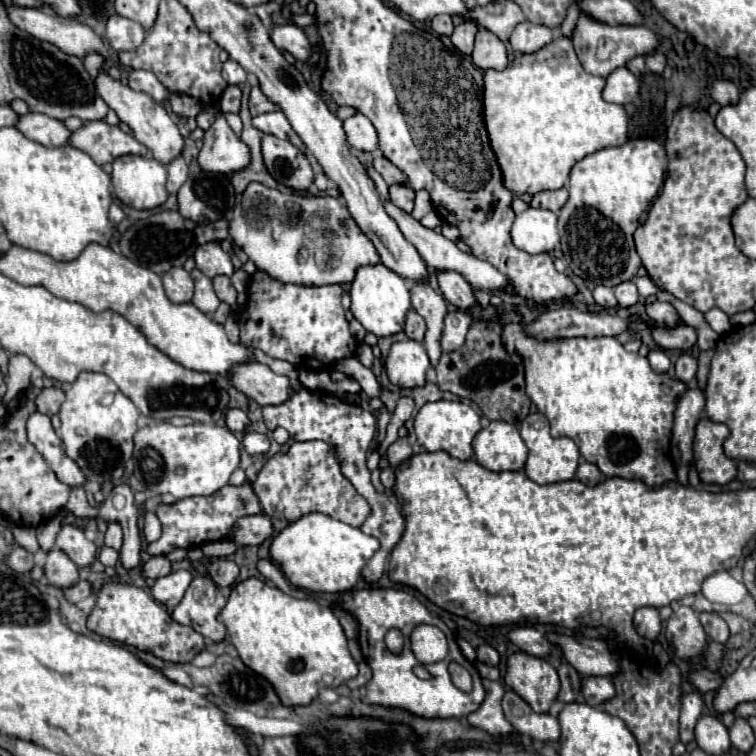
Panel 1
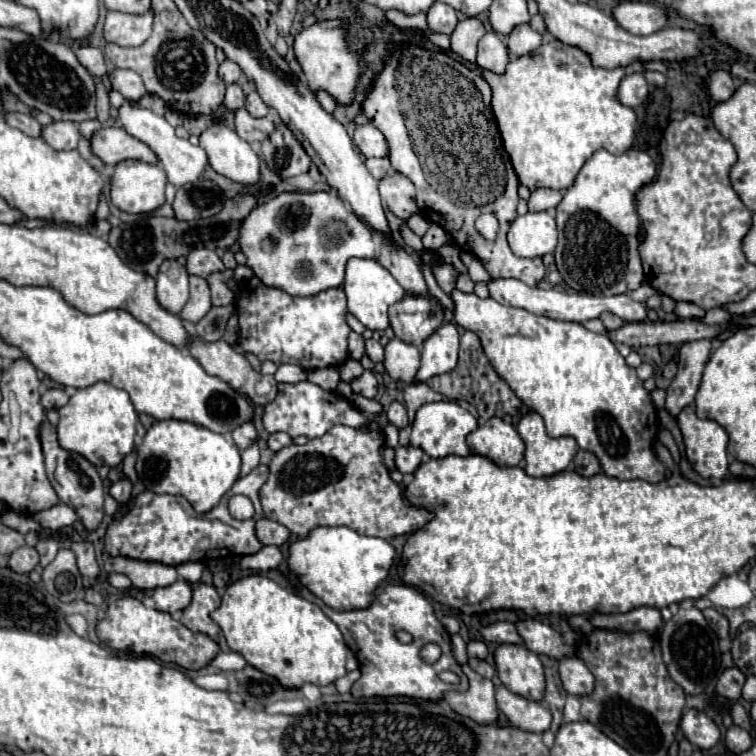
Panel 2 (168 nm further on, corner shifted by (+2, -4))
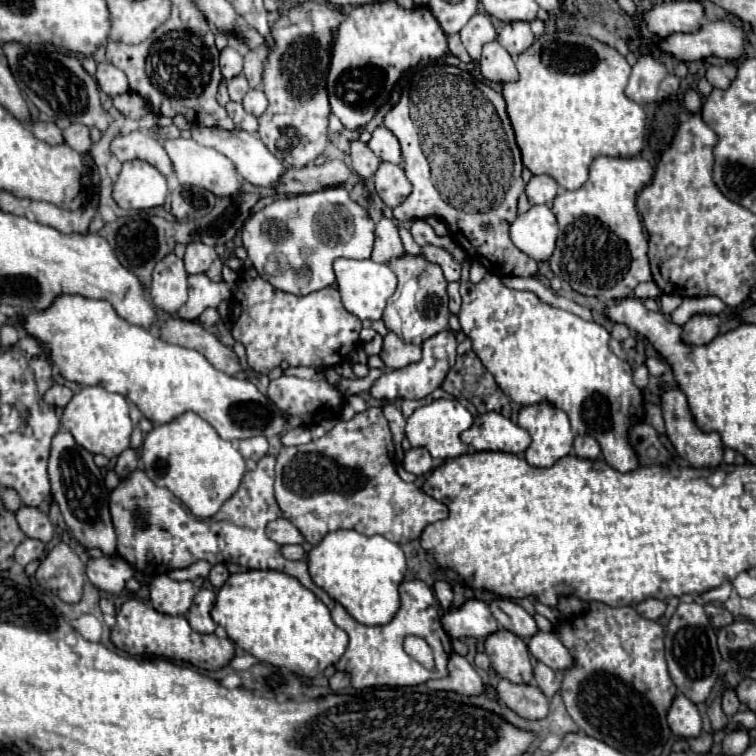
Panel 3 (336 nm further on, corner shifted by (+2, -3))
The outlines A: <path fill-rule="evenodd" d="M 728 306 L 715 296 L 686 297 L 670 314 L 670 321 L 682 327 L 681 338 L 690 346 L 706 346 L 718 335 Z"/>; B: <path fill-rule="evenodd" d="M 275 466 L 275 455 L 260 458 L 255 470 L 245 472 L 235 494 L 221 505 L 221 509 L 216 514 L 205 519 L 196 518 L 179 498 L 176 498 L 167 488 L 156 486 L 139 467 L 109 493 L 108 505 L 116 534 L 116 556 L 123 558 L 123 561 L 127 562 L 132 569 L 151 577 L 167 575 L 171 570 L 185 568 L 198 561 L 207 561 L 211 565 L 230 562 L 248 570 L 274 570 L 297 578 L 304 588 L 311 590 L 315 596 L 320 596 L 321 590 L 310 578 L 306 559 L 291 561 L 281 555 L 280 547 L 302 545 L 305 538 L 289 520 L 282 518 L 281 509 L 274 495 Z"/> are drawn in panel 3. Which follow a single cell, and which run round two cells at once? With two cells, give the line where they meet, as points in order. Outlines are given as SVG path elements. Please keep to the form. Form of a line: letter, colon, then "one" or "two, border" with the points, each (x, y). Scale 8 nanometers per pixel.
A: two, border (722, 316), (719, 314), (694, 315), (682, 327)
B: two, border (281, 517), (270, 520), (265, 526), (265, 533), (280, 546)

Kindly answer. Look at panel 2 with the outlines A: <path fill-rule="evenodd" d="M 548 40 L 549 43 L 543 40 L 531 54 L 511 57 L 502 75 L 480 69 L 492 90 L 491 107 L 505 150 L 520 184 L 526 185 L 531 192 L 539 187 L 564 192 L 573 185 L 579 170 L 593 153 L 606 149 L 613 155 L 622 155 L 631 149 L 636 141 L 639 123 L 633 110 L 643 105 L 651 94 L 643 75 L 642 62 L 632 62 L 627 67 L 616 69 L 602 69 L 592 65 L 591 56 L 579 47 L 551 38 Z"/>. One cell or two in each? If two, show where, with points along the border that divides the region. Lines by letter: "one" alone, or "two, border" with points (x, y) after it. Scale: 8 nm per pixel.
A: two, border (642, 71), (628, 74), (618, 85), (617, 99), (622, 104), (633, 108)

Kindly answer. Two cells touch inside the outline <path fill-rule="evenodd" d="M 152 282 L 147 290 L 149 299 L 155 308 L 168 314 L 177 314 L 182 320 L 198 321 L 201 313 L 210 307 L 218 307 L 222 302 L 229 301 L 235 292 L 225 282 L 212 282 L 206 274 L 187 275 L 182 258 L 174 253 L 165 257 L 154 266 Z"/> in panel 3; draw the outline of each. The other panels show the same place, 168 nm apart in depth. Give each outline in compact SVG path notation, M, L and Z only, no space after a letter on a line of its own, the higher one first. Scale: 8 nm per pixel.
M174 253L154 266L152 282L147 290L155 308L168 314L176 314L188 299L188 275L182 258Z
M204 273L188 275L188 299L176 314L182 320L198 321L204 310L218 307L234 295L225 282L212 282Z

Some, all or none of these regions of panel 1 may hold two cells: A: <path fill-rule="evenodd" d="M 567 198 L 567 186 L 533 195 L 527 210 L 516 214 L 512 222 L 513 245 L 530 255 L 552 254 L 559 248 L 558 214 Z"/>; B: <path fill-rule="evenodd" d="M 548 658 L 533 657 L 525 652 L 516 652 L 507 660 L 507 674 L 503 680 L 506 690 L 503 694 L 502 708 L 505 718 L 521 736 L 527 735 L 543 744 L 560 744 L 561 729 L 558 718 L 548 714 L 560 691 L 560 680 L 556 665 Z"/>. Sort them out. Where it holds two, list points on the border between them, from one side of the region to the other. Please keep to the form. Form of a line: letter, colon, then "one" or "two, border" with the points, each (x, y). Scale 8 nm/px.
A: two, border (530, 206), (547, 208), (557, 214)
B: two, border (506, 687), (514, 690), (537, 712), (547, 714)

